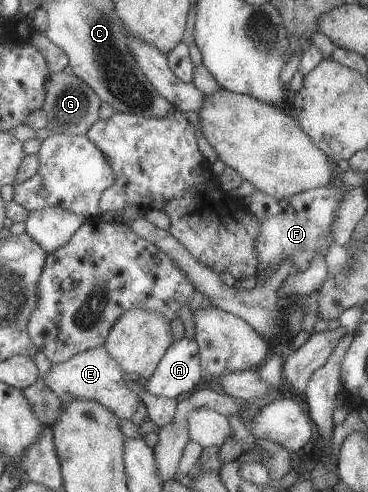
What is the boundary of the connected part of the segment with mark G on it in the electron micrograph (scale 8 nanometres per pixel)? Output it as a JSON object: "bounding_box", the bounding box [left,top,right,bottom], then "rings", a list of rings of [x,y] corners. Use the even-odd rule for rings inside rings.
{"bounding_box":[43,73,99,135],"rings":[[[51,73],[47,81],[47,95],[43,109],[48,115],[47,128],[53,134],[85,135],[99,119],[99,95],[84,79],[74,73]]]}

